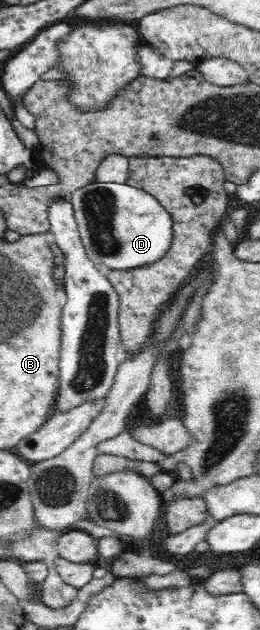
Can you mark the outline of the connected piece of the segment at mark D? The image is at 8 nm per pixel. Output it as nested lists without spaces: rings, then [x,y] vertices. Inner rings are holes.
[[[94,182],[78,189],[71,199],[79,234],[90,262],[107,271],[136,271],[151,267],[168,254],[172,245],[172,216],[150,193],[126,184]]]

